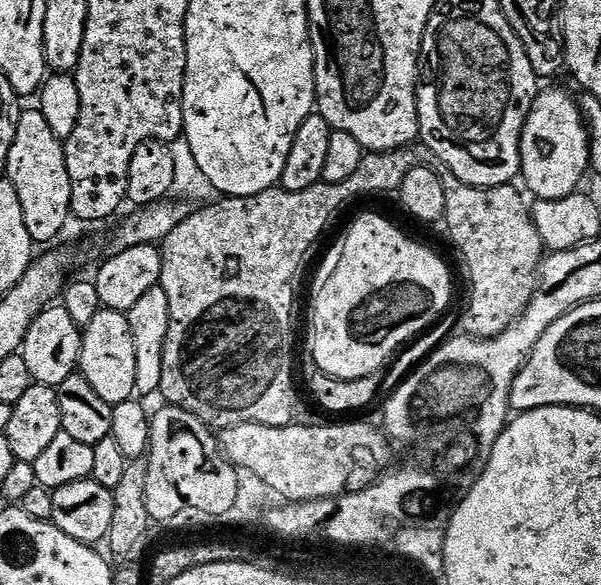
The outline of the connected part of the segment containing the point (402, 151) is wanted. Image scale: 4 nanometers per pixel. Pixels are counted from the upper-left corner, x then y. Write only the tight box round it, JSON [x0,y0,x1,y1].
[159,142,543,430]

